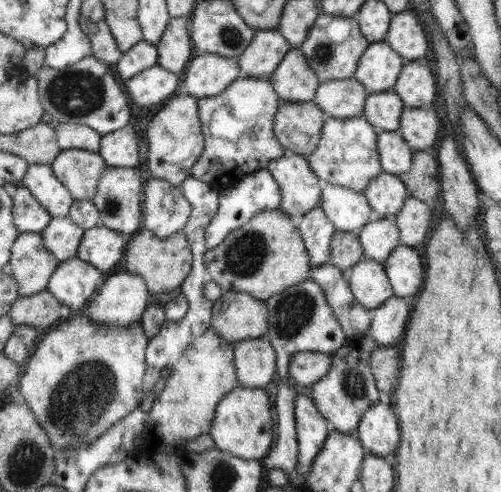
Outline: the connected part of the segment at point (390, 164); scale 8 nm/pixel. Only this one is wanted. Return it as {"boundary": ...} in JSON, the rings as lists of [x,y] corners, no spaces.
{"boundary":[[[379,131],[377,144],[383,172],[398,176],[412,170],[414,149],[398,132]]]}

